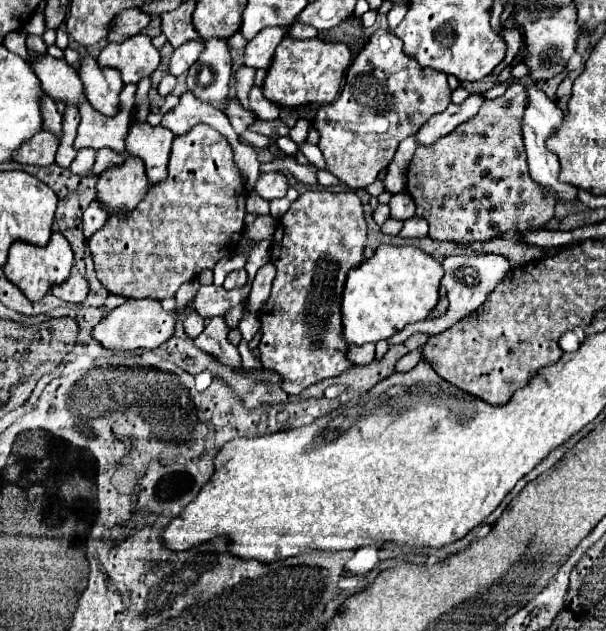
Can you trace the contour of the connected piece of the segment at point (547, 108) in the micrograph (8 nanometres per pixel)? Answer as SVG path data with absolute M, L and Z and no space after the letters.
M528 86L526 88L526 108L524 108L524 116L522 116L522 134L524 134L524 148L526 148L526 154L528 154L528 166L530 166L530 176L544 184L544 186L550 186L552 190L556 190L556 194L566 200L566 202L572 202L576 198L576 188L568 182L560 182L558 174L560 174L560 160L558 156L554 156L546 142L548 138L554 134L554 130L564 122L564 114L562 110L542 92L538 90L536 86Z

